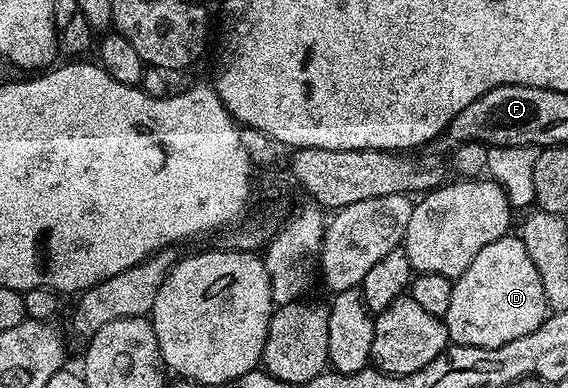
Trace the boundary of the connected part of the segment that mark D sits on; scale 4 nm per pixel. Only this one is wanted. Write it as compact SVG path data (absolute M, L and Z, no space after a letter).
M510 234L491 242L491 246L483 246L471 258L471 266L453 280L451 306L447 306L443 319L452 343L494 348L531 334L531 330L545 321L546 315L539 270L535 270L535 262L531 262L531 254L527 254L520 235Z

